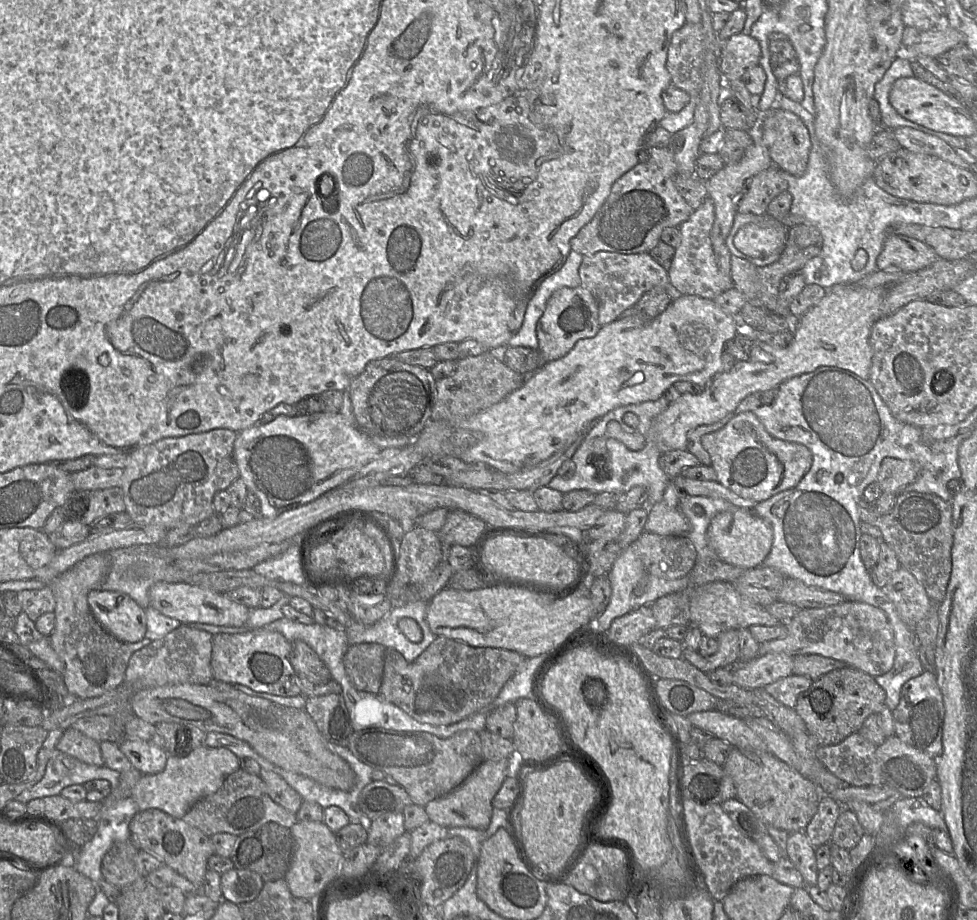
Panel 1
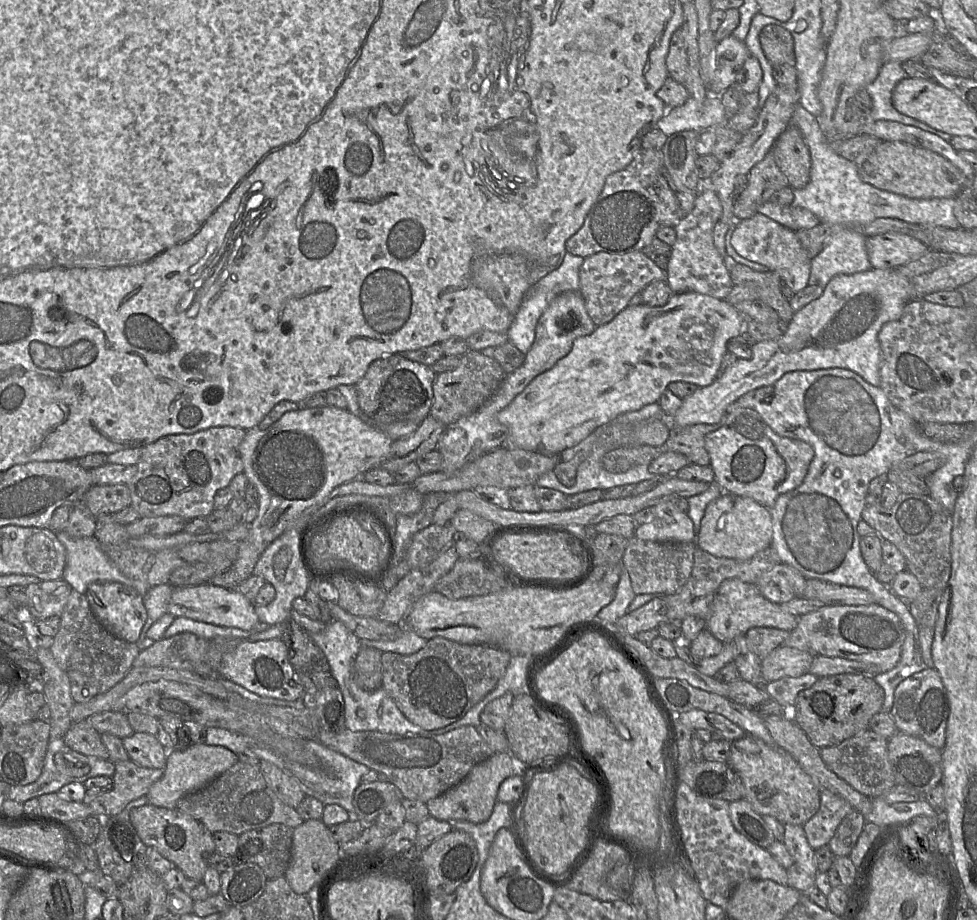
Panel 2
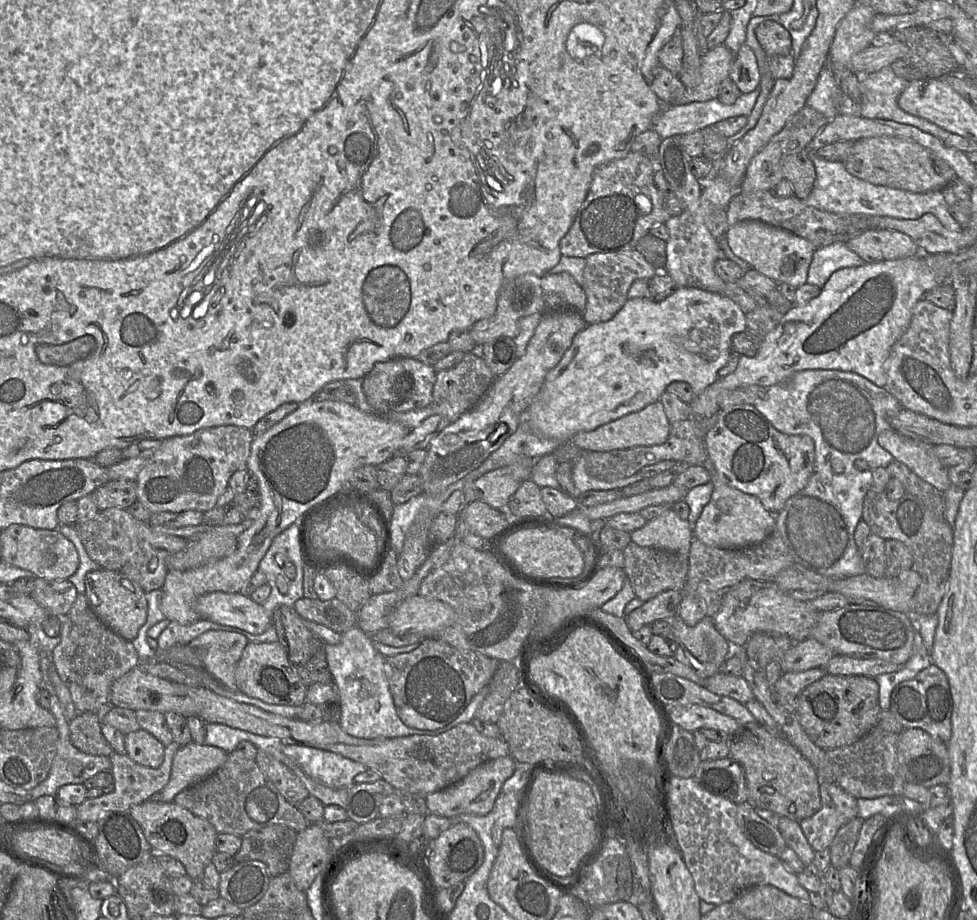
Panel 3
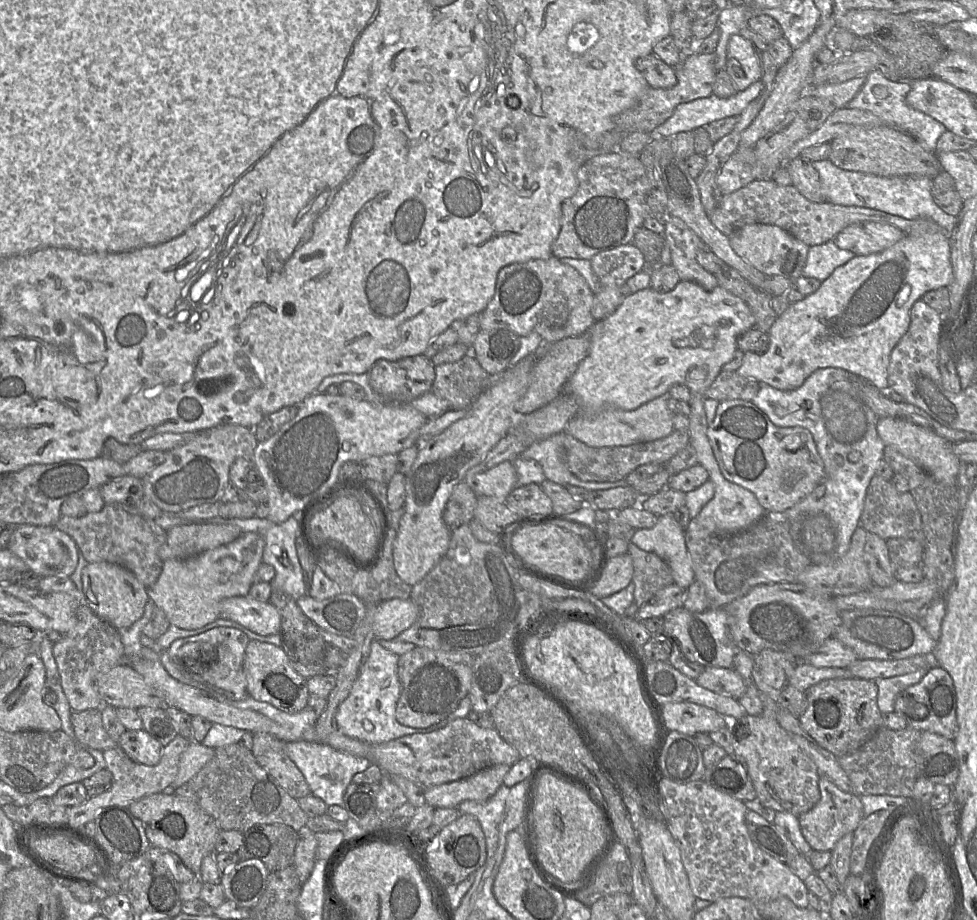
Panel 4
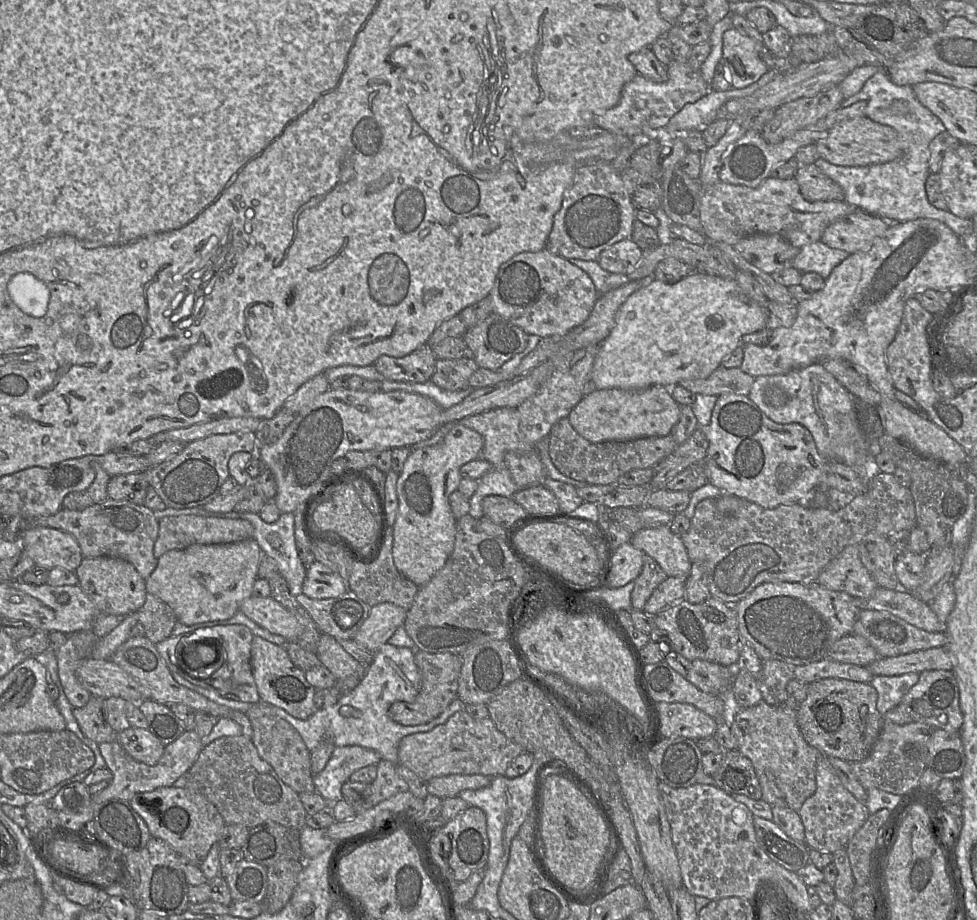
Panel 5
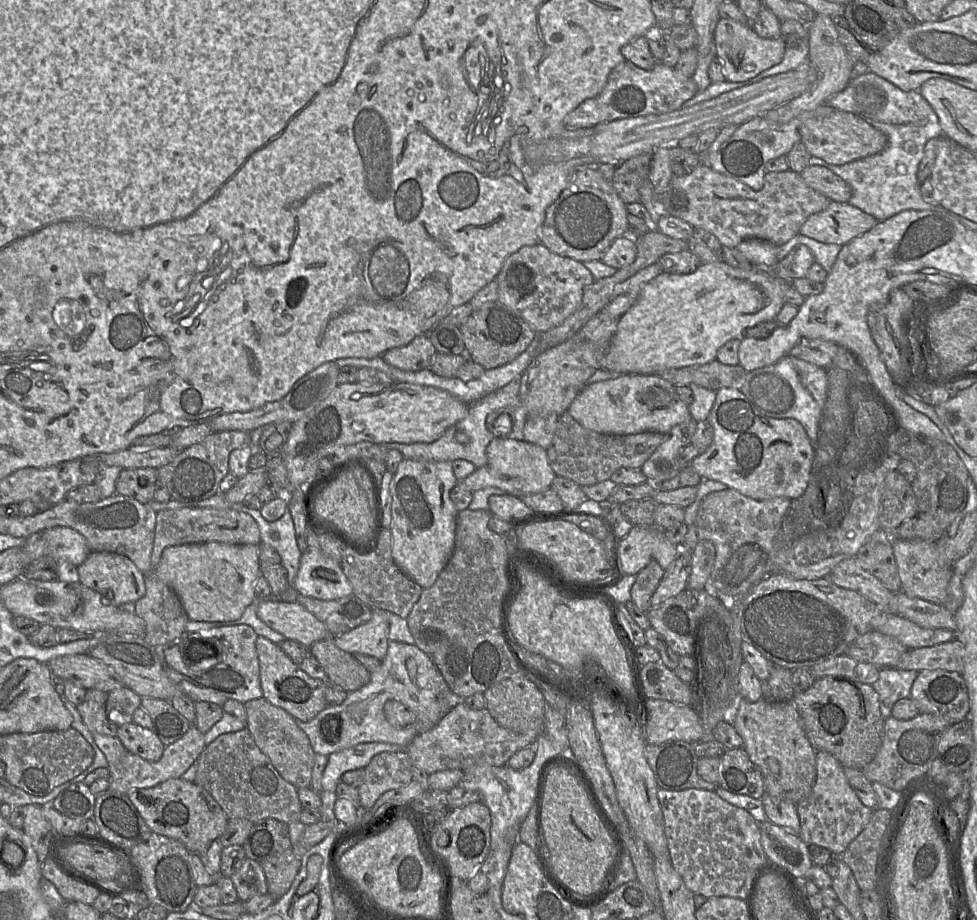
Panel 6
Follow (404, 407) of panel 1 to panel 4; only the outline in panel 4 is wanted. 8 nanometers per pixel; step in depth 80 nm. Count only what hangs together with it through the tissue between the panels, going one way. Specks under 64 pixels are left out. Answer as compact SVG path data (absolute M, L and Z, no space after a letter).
M423 354L397 361L379 359L368 371L368 377L385 404L411 403L432 390L436 366Z

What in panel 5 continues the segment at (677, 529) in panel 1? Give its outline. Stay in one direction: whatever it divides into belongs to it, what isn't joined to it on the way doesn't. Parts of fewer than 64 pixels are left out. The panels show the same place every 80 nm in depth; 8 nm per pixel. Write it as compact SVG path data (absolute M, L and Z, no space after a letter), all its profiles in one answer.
M669 526L644 528L632 536L633 546L652 557L668 577L686 577L691 571L691 561L683 544L682 537L674 534Z

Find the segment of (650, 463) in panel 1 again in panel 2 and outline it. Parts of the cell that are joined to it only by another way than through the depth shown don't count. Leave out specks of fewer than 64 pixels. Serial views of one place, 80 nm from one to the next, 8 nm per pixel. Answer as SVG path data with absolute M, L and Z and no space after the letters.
M652 403L642 407L637 411L620 414L609 423L599 426L585 439L573 446L574 456L577 453L583 453L583 461L579 464L577 468L575 484L573 486L565 486L558 480L558 478L556 478L555 480L558 484L540 483L540 487L556 489L569 496L592 489L606 490L616 486L637 484L644 480L655 479L657 476L648 470L649 465L638 465L623 473L612 473L607 471L603 467L602 458L609 450L631 445L630 443L628 443L629 428L639 422L656 418L663 418L663 412L659 403Z

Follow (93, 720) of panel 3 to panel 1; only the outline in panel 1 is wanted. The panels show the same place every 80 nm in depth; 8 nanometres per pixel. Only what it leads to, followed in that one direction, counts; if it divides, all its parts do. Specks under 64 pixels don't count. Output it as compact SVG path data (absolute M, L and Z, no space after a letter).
M69 727L64 731L56 749L88 765L104 765L100 743L75 728Z

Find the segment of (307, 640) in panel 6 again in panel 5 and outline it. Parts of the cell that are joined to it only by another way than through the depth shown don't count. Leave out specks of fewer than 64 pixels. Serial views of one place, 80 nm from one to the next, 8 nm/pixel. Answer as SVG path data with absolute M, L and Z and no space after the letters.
M251 596L242 601L239 611L259 626L283 636L287 641L296 641L300 635L300 626L295 616L271 596Z

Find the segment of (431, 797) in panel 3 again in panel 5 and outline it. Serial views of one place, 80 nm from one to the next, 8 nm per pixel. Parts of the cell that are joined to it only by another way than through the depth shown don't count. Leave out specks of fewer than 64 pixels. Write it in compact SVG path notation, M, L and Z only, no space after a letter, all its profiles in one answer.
M451 774L427 781L428 794L441 799L458 796L464 790L477 790L490 784L495 776Z

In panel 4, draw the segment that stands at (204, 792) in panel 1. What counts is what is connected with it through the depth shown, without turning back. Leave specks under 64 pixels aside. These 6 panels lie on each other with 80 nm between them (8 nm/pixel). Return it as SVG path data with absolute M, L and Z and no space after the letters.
M191 741L181 754L176 779L163 793L173 794L175 790L193 778L215 755L215 749Z

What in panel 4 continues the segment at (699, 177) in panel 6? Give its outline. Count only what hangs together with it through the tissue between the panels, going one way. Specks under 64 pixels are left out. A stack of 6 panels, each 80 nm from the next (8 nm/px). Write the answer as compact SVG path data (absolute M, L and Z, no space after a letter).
M771 179L754 180L731 194L723 195L721 206L709 216L709 219L727 237L747 224L769 224L782 228L809 247L833 241L844 228L860 222L887 223L897 227L905 235L914 237L945 231L926 217L909 220L871 208L829 202L814 203L802 196L793 184L779 186Z

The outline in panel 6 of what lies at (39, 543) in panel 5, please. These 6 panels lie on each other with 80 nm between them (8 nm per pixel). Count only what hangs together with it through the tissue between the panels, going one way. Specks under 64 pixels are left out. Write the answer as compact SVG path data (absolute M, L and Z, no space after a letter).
M55 527L42 531L47 543L47 555L58 561L79 566L90 554L82 534L70 527Z

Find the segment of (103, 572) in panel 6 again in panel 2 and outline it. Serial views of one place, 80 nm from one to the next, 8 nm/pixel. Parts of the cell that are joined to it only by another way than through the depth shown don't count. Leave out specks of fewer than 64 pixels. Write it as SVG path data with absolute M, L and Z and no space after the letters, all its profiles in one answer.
M93 582L86 597L99 622L114 636L130 643L138 641L147 619L143 596L118 582Z

